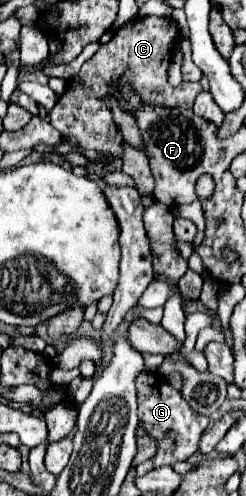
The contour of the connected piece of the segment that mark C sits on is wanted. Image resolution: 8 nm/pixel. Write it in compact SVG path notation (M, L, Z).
M148 17L148 19L134 19L120 27L114 37L100 45L98 53L82 65L80 73L68 81L66 93L56 101L50 111L50 123L54 129L60 131L62 137L74 137L78 147L82 149L98 149L108 151L114 157L122 155L122 133L112 119L110 107L102 101L104 95L116 95L114 81L120 79L126 67L132 69L132 83L134 89L142 95L144 103L148 105L162 105L162 107L182 107L192 109L196 95L202 91L200 83L182 83L180 87L170 87L166 81L166 73L172 61L172 39L178 37L178 25L174 29L174 21L164 17Z

